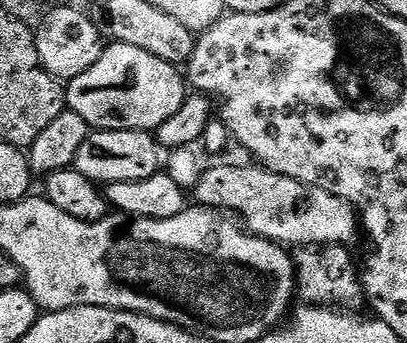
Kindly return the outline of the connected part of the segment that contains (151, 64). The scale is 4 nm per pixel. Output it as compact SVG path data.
M110 43L104 49L104 66L106 78L102 85L90 85L86 89L86 97L73 98L72 111L80 115L90 124L91 130L100 129L140 129L143 131L157 131L169 117L176 115L180 107L186 102L188 85L180 74L179 66L168 63L156 55L148 55L148 51L140 51L140 47Z

